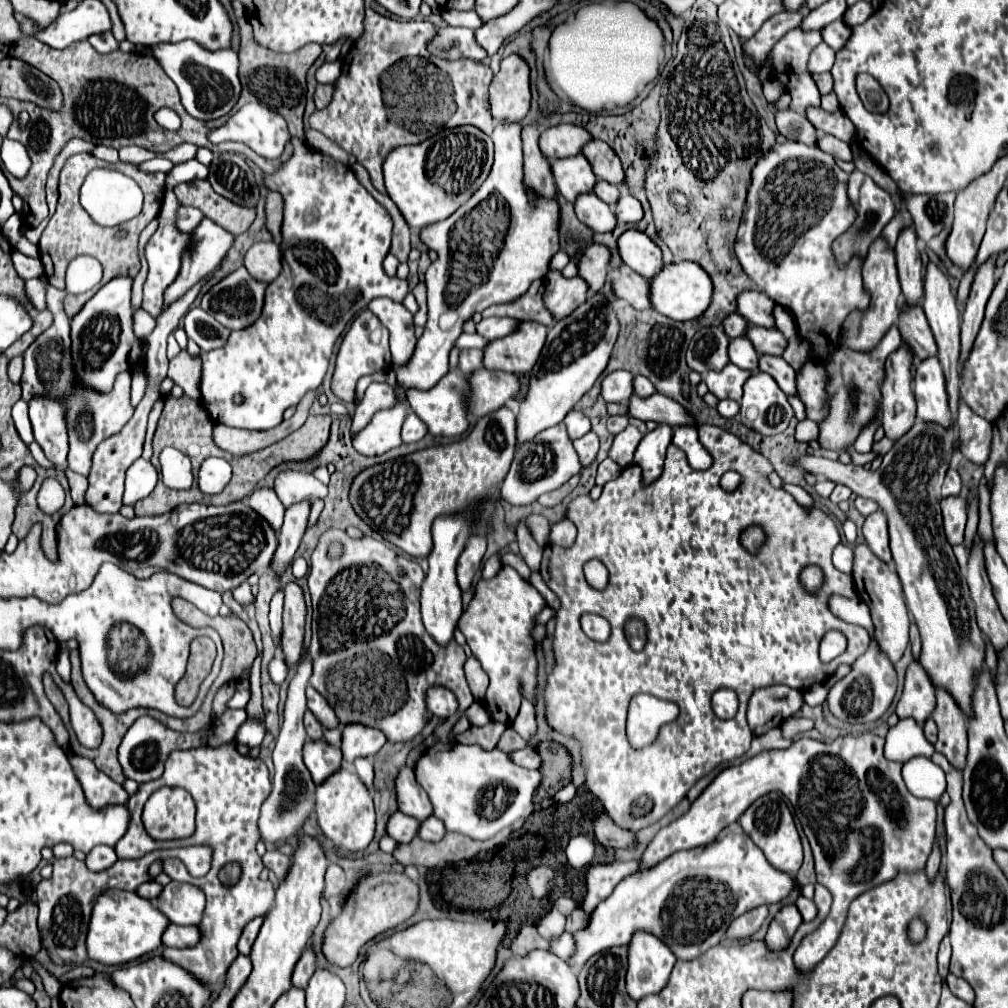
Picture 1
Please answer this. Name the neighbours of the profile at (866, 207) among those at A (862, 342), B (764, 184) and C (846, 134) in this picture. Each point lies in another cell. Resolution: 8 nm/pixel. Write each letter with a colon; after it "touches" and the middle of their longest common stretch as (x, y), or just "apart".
A: touches (869, 246)
B: touches (846, 230)
C: apart

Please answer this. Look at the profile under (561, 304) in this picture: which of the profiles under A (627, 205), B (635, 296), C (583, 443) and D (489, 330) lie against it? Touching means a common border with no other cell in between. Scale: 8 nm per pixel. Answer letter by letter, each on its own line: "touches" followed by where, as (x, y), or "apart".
A: apart
B: apart
C: apart
D: apart

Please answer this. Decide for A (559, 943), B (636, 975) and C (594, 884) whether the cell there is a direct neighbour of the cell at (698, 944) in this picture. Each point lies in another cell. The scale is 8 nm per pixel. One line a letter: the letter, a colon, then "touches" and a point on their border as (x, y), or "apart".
A: touches (573, 946)
B: touches (657, 936)
C: touches (611, 891)

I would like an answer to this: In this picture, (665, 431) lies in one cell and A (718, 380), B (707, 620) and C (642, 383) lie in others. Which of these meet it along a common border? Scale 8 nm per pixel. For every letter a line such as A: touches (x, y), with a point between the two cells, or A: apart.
A: apart
B: touches (662, 466)
C: apart

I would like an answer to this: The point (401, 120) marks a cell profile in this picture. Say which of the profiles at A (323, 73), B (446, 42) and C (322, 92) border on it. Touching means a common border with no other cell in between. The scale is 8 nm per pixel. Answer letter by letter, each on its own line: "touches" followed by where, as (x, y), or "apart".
A: touches (340, 72)
B: touches (444, 58)
C: touches (329, 101)

